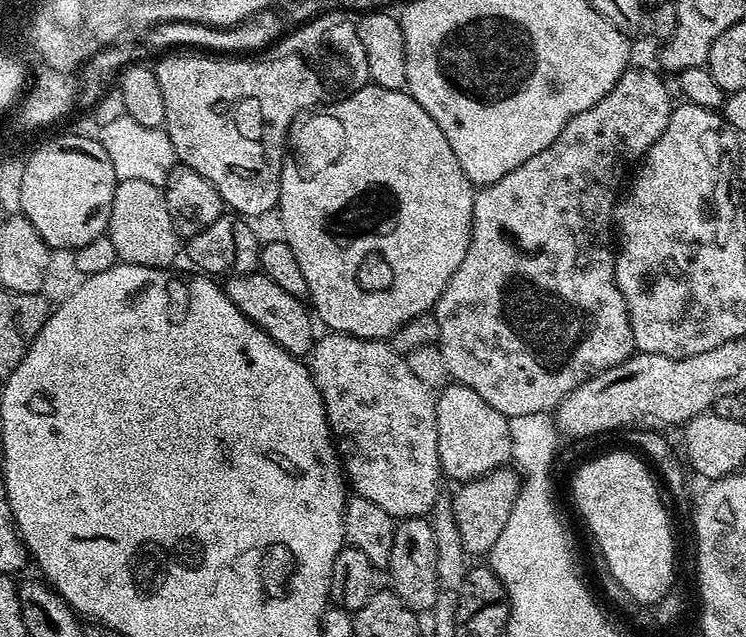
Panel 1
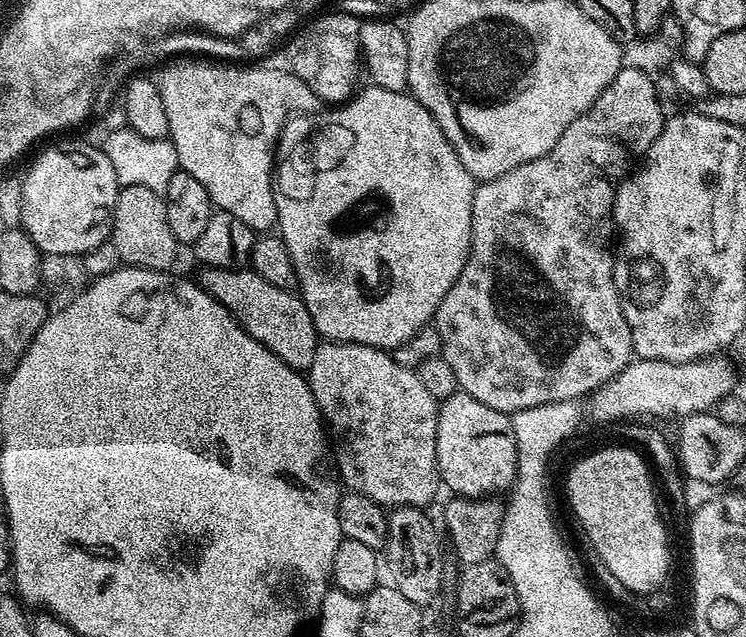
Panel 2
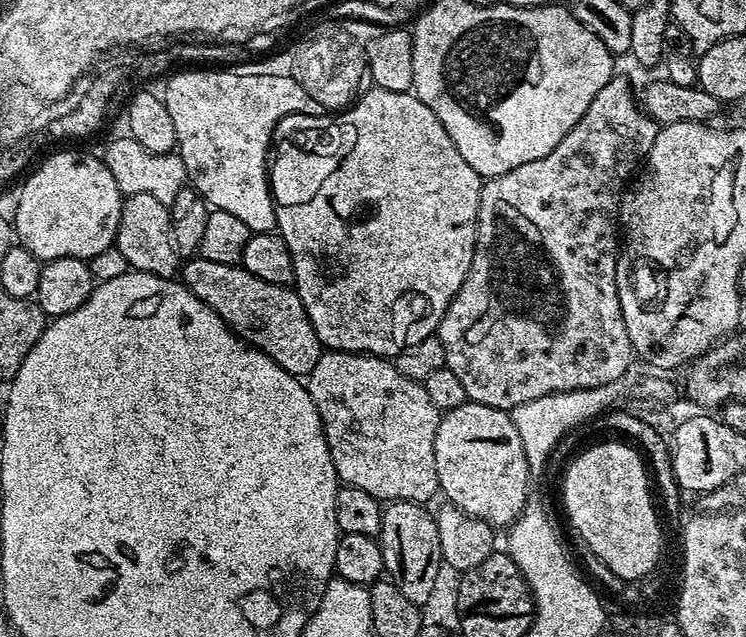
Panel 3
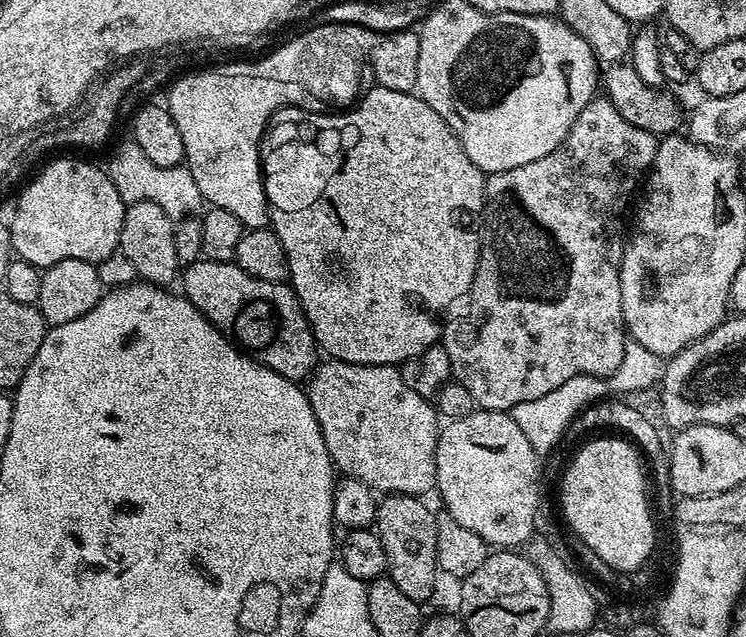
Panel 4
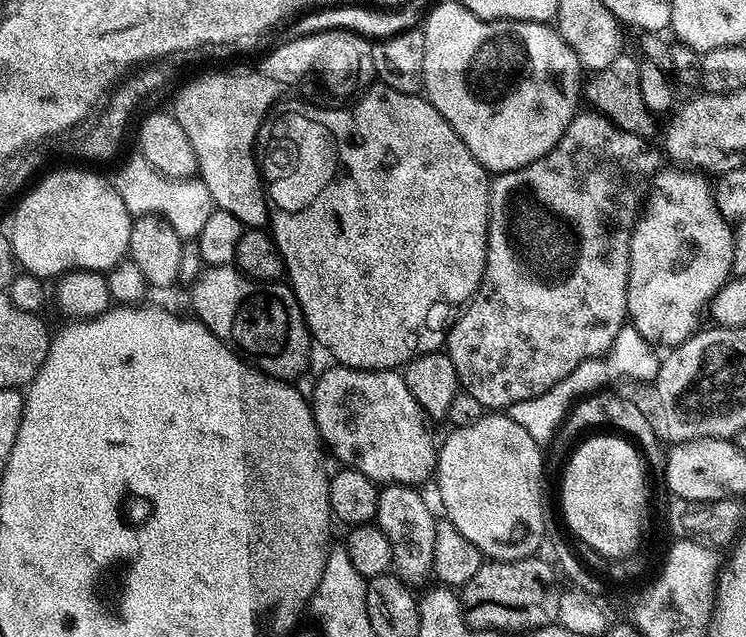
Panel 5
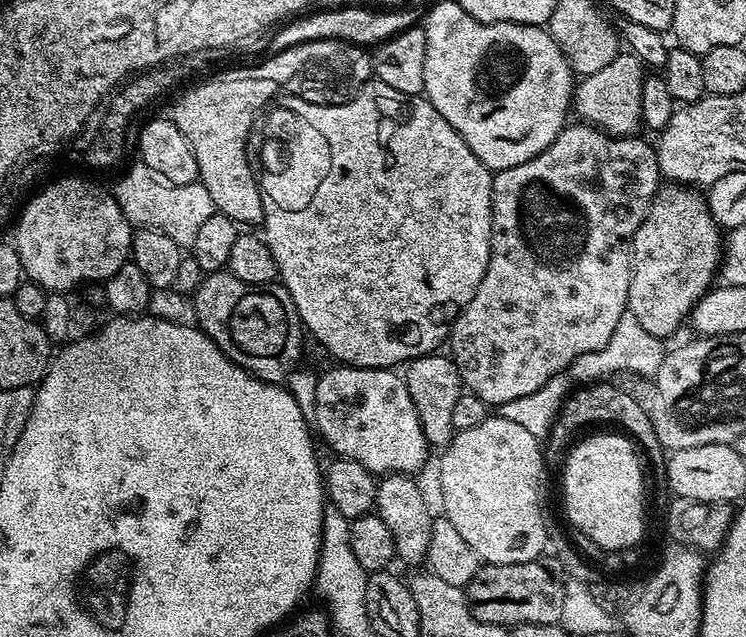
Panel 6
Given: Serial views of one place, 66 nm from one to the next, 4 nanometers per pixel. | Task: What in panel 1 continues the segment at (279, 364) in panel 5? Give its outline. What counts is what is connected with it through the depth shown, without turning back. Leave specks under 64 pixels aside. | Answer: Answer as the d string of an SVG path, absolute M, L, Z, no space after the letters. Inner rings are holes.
M259 270L246 276L227 277L226 291L230 302L234 302L234 306L238 306L238 310L242 310L246 318L250 318L250 322L257 324L266 334L270 334L270 338L278 342L278 346L285 348L291 356L304 358L311 352L314 343L314 320L301 297L286 294L282 286L270 282L270 278L266 278Z

